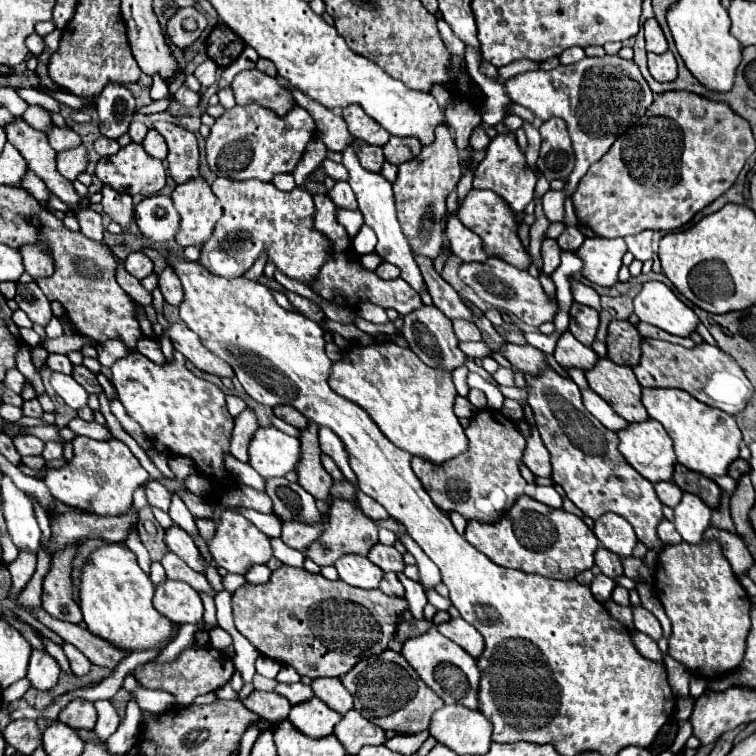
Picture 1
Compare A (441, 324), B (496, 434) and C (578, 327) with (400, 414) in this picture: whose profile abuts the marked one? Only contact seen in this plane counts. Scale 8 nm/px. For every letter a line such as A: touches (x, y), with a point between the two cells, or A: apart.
A: touches (427, 364)
B: touches (446, 460)
C: apart

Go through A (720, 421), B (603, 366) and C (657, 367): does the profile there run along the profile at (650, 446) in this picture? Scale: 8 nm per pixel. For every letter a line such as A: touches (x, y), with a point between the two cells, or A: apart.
A: touches (667, 434)
B: touches (639, 421)
C: apart

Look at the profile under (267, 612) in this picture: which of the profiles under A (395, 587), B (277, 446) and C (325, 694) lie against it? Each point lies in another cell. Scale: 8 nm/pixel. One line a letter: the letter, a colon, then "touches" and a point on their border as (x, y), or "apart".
A: touches (389, 595)
B: apart
C: touches (326, 676)

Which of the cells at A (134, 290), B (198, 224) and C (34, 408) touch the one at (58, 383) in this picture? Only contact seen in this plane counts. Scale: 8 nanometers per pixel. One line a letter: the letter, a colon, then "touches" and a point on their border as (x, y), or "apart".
A: apart
B: apart
C: apart

